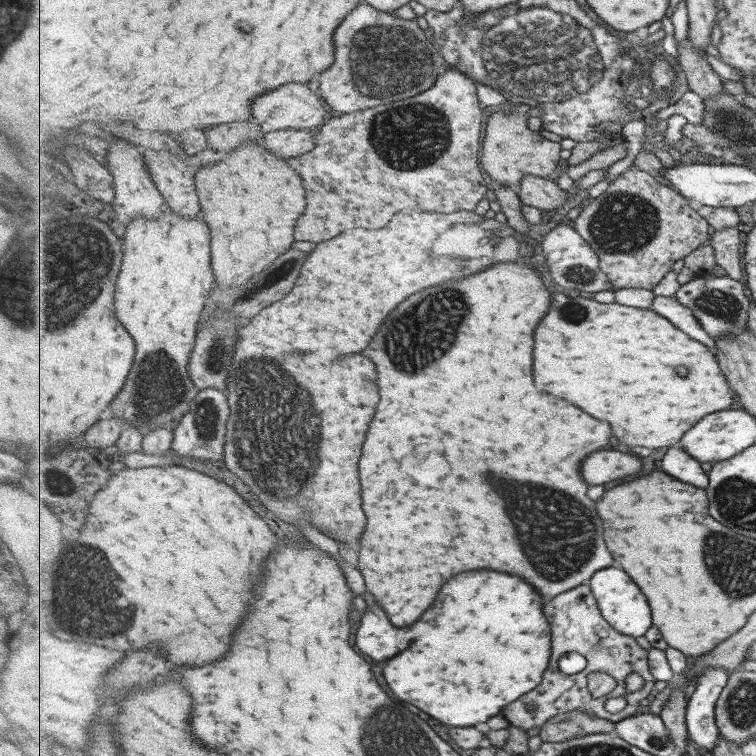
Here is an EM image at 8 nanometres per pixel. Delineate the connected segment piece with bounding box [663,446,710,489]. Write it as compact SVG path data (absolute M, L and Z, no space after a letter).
M675 446L667 452L663 460L663 470L669 476L679 478L681 482L689 482L697 488L707 488L710 484L710 475L701 468L697 458L687 454L681 446Z

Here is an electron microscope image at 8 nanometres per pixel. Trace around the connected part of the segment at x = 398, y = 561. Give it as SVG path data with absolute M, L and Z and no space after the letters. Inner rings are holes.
M499 262L477 276L411 296L385 320L385 328L377 332L377 340L369 348L369 356L373 356L379 370L381 408L377 408L377 420L369 428L369 440L361 456L369 528L361 544L359 568L369 590L399 628L415 624L433 606L441 592L439 588L463 570L491 568L511 572L533 584L541 596L556 598L590 583L596 572L615 564L605 542L603 520L589 498L589 484L581 474L583 460L609 446L613 430L609 422L601 422L561 398L539 392L533 382L533 334L549 310L549 292L552 290L545 287L531 264ZM547 404L557 408L521 408ZM429 456L443 458L443 462L435 466L431 462L411 462L429 460ZM483 530L485 550L481 554L455 558L429 556L435 550L453 548L453 542L443 540L455 534L477 536ZM417 566L433 566L433 572L441 574L407 574L407 578L399 574L415 572Z

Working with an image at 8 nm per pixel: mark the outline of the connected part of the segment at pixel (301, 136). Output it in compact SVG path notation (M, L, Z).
M291 128L265 134L265 146L267 150L275 152L275 156L281 156L290 160L295 156L307 154L317 146L315 144L315 132L309 128Z

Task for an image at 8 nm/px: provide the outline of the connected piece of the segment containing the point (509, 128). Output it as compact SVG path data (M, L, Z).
M496 109L489 115L489 124L485 128L485 142L483 142L483 156L481 162L493 182L509 186L519 191L521 181L525 176L553 177L561 160L561 146L545 138L540 131L527 128L527 112L510 112L509 115Z

